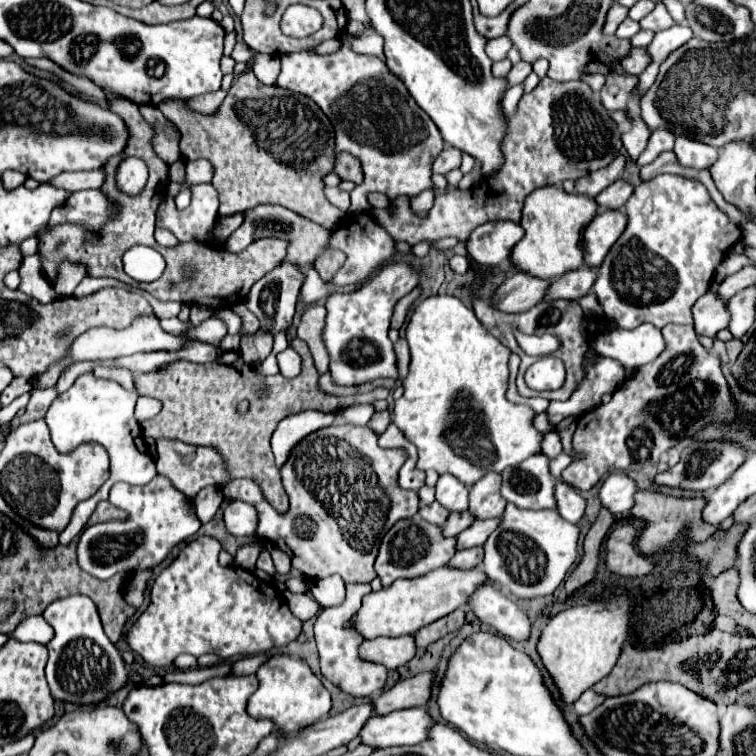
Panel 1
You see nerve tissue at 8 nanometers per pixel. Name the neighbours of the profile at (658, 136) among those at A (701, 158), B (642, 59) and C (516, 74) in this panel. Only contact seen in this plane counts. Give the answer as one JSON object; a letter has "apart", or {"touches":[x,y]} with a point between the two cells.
{"A":{"touches":[673,142]},"B":"apart","C":"apart"}

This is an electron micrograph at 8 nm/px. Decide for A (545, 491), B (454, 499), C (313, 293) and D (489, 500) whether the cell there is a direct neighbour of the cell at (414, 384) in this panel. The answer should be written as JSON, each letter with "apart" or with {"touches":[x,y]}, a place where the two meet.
{"A":{"touches":[520,462]},"B":{"touches":[456,477]},"C":"apart","D":{"touches":[485,475]}}

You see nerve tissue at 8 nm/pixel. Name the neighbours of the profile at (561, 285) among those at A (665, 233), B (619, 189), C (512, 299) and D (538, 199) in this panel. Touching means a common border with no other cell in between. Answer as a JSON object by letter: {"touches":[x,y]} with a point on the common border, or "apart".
{"A":{"touches":[595,279]},"B":"apart","C":{"touches":[547,287]},"D":{"touches":[567,271]}}

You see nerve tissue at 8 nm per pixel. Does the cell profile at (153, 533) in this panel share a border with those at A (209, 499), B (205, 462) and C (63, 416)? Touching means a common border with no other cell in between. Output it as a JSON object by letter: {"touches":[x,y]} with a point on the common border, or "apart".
{"A":{"touches":[196,515]},"B":{"touches":[173,485]},"C":{"touches":[130,484]}}

